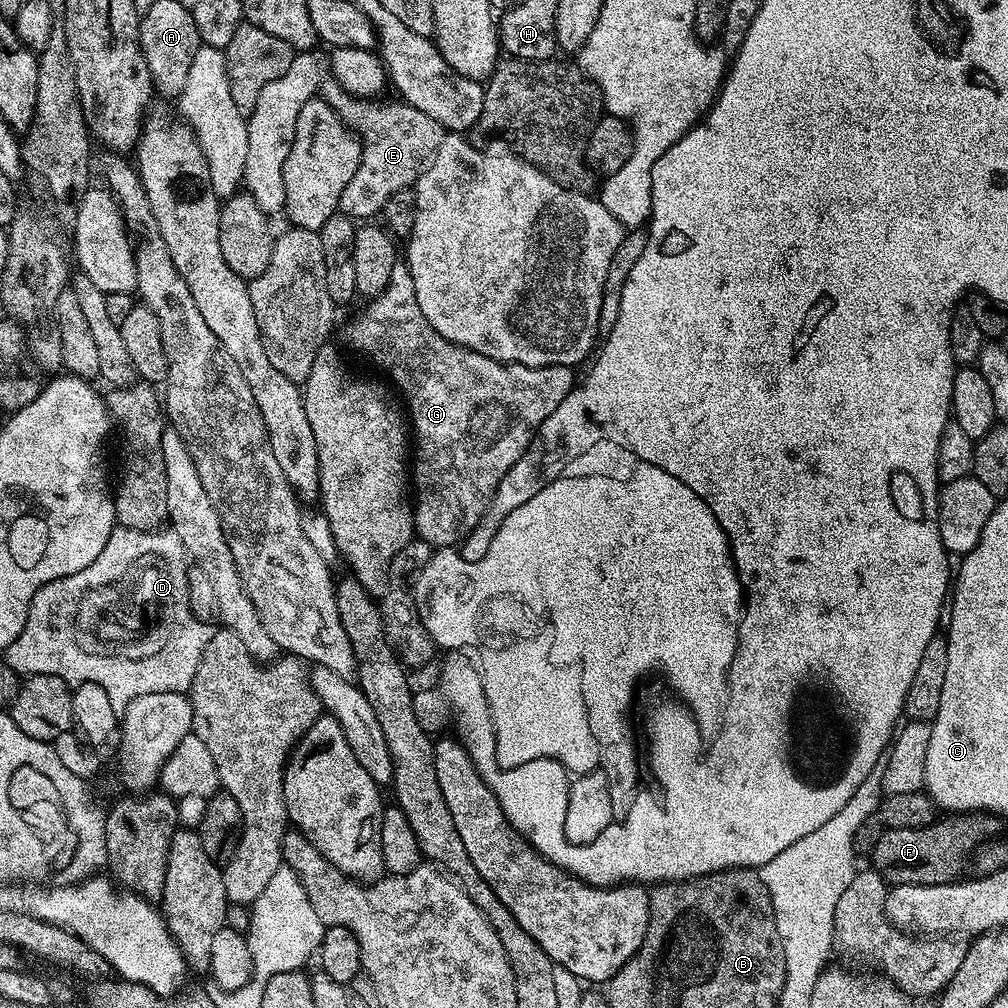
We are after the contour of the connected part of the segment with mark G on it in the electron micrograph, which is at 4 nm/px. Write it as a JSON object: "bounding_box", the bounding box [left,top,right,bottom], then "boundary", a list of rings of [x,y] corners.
{"bounding_box":[344,262,578,550],"boundary":[[[397,262],[392,267],[388,285],[365,304],[368,305],[349,322],[344,340],[358,355],[365,356],[374,367],[381,368],[402,397],[410,421],[410,436],[414,441],[410,484],[414,489],[412,526],[415,535],[436,550],[459,545],[459,540],[460,543],[467,541],[476,523],[484,517],[500,479],[508,473],[510,466],[514,466],[514,462],[518,462],[542,422],[554,414],[558,402],[572,392],[578,376],[567,364],[545,368],[502,364],[442,338],[442,334],[426,322],[418,306],[407,263]]]}

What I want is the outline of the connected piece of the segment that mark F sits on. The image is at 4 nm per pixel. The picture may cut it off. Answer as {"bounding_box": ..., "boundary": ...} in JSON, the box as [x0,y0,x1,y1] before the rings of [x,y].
{"bounding_box":[870,812,1005,886],"boundary":[[[991,812],[948,814],[943,818],[925,828],[885,830],[870,855],[871,867],[892,886],[950,884],[961,875],[959,872],[963,870],[964,863],[967,860],[969,863],[970,857],[984,841],[993,839],[1005,831],[1005,821]]]}

